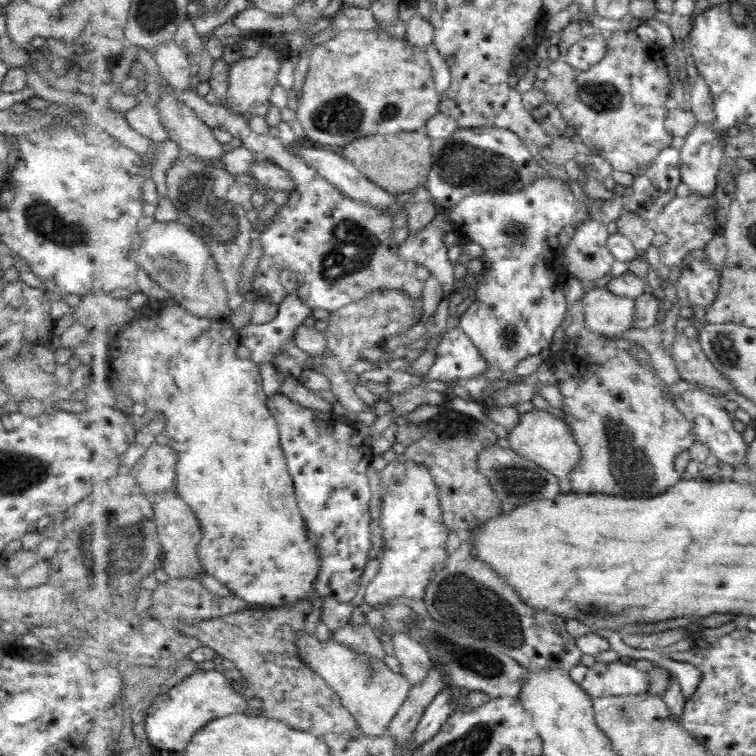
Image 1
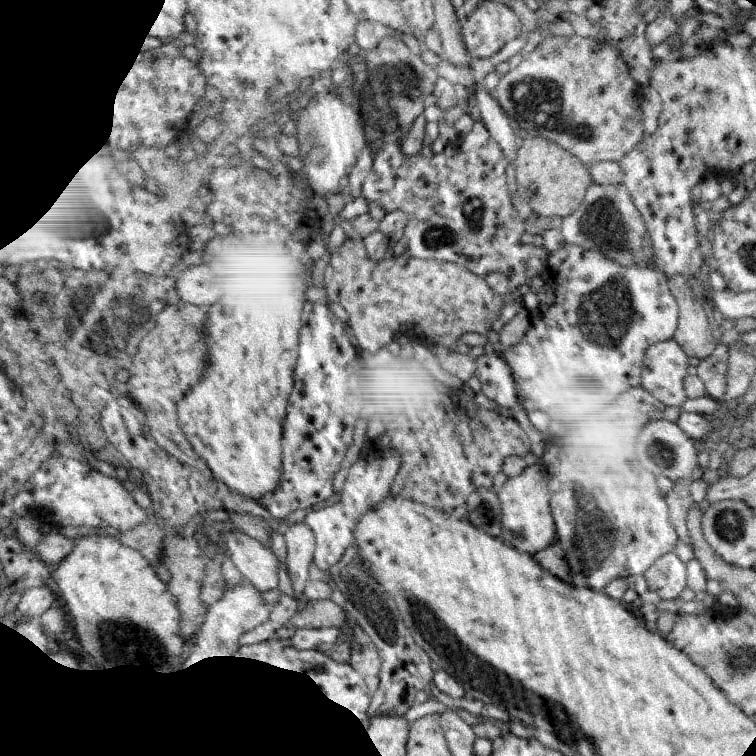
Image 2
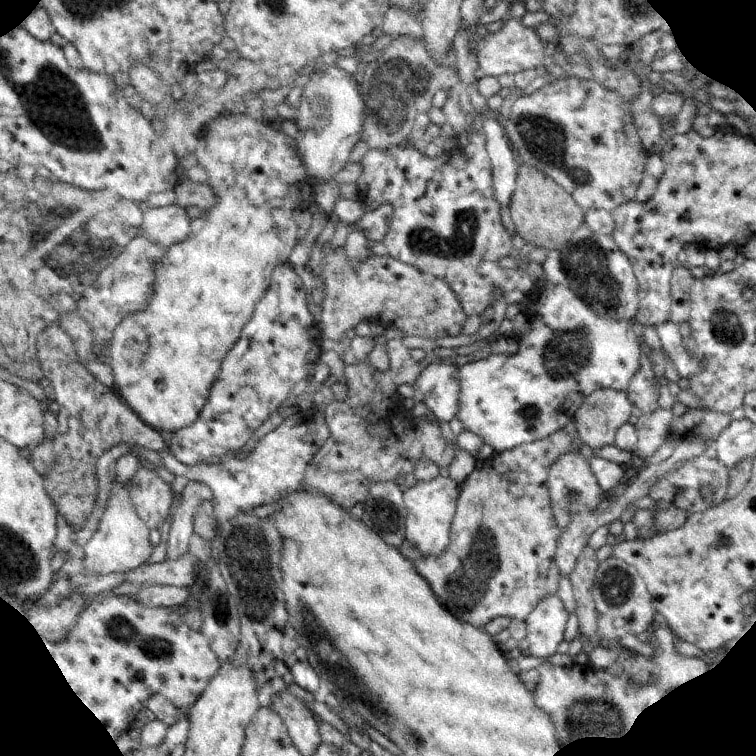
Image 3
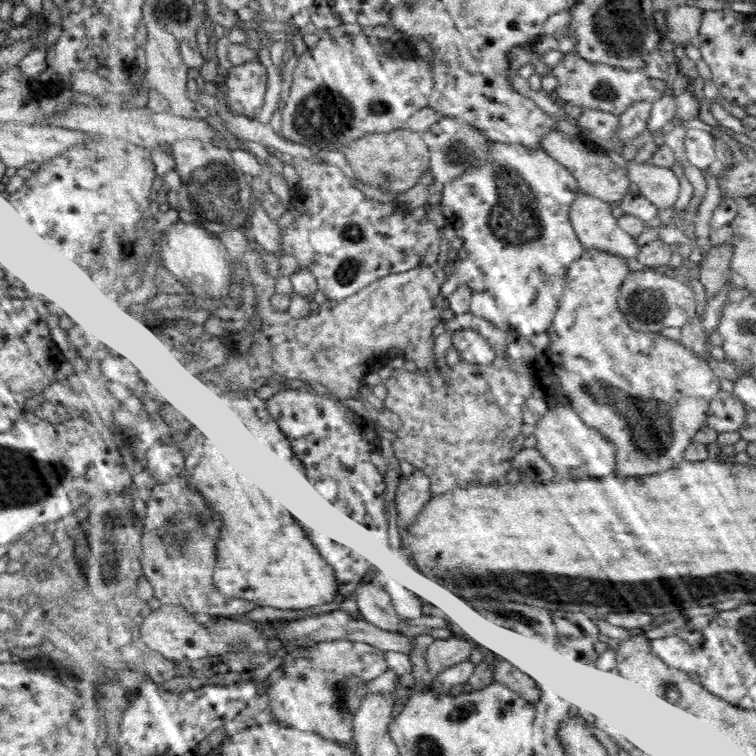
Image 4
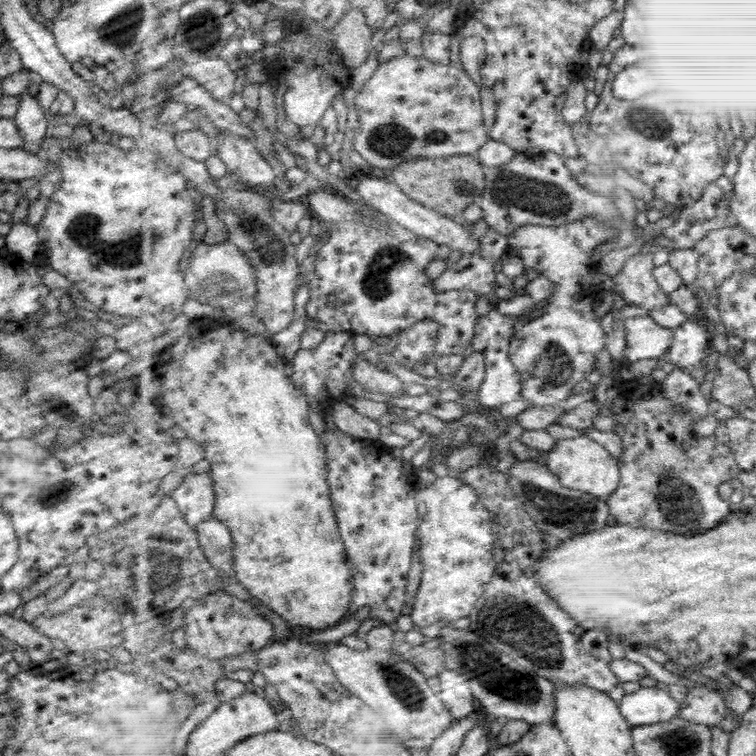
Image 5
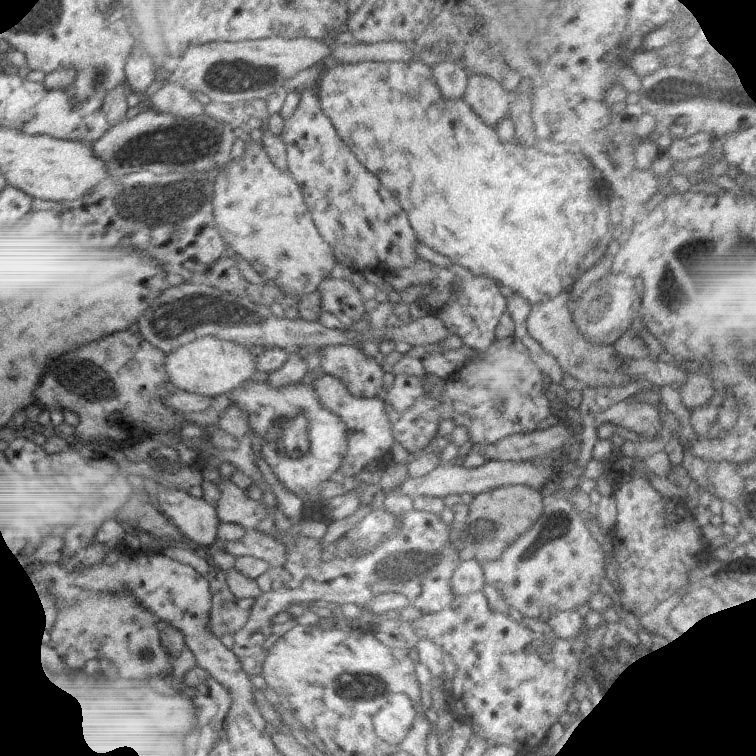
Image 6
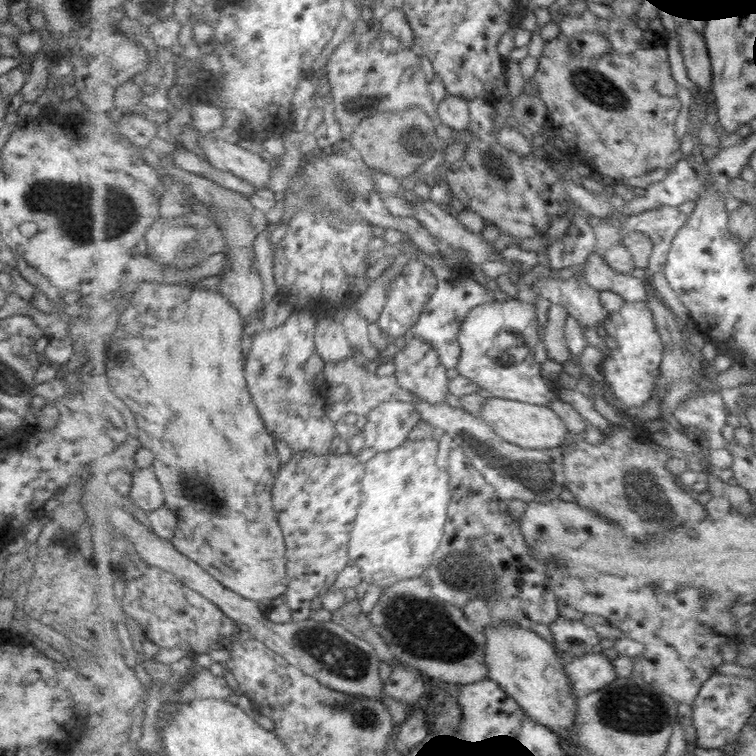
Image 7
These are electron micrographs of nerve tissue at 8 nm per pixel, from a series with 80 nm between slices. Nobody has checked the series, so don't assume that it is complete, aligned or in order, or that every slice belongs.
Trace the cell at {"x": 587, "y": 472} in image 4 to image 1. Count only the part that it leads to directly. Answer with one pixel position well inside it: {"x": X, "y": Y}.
{"x": 542, "y": 439}

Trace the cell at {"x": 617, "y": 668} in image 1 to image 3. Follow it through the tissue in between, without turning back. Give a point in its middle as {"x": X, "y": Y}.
{"x": 299, "y": 720}

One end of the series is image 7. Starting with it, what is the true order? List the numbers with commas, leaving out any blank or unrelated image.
7, 6, 5, 1, 3, 2, 4

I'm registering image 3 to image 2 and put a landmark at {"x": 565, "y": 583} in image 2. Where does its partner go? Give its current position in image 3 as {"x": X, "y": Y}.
{"x": 448, "y": 607}

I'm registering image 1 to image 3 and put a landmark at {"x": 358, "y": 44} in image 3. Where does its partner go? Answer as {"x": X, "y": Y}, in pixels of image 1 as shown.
{"x": 145, "y": 198}

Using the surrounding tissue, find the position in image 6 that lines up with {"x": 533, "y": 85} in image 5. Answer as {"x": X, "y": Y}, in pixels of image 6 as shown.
{"x": 478, "y": 660}

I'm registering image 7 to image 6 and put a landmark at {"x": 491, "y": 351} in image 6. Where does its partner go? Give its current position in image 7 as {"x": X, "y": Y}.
{"x": 304, "y": 301}

